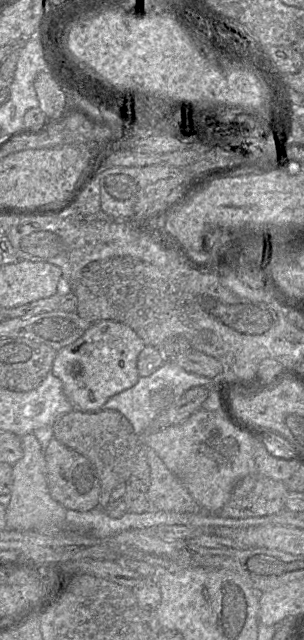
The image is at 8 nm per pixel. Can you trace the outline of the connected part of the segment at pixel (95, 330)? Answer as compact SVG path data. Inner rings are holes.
M100 320L75 342L57 351L51 373L58 377L75 410L95 412L115 394L134 386L140 376L137 361L144 341L125 323Z

